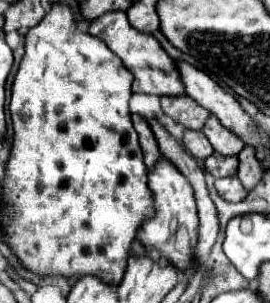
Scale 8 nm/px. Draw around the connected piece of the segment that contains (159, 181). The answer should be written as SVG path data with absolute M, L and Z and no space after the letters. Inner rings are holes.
M131 114L131 118L133 118L133 126L139 134L139 144L143 148L145 166L151 168L155 164L149 170L149 190L153 192L153 216L149 216L149 220L145 220L141 224L141 228L137 230L137 240L141 244L157 248L165 260L169 260L171 264L177 264L177 268L181 268L185 272L189 268L189 258L191 258L191 252L193 252L193 246L197 240L197 208L195 208L193 188L189 186L187 178L175 166L171 166L167 158L161 156L147 120L139 114ZM179 230L183 230L189 238L189 244L185 248L179 246L179 236L177 236Z

